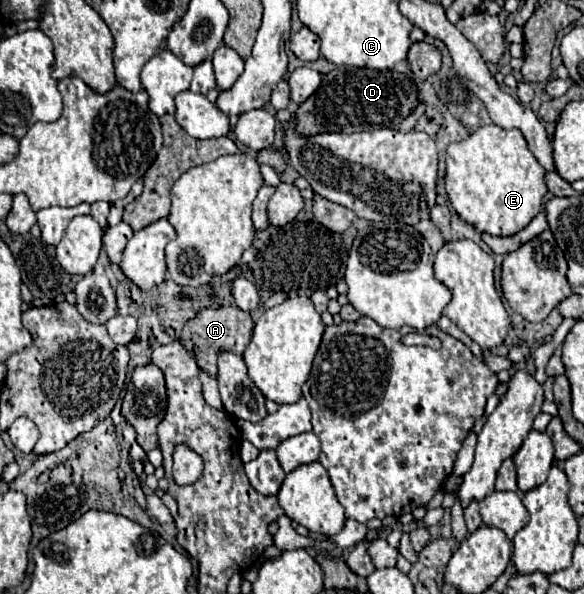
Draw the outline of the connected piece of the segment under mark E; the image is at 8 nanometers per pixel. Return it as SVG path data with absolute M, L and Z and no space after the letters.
M497 125L479 127L467 139L447 147L445 191L457 215L479 233L509 237L525 229L541 211L541 199L547 193L537 157L525 145L519 129L503 129Z

